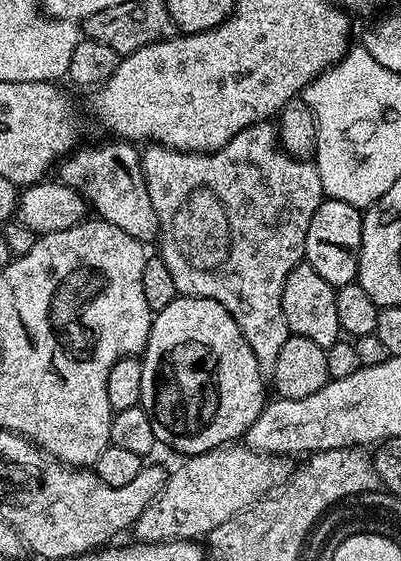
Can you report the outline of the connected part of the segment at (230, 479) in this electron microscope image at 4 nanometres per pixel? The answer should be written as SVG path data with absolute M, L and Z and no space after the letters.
M238 442L185 457L181 462L183 464L175 472L167 475L166 485L158 497L134 523L132 535L135 541L159 544L165 540L197 541L209 537L216 526L281 488L292 475L292 464L287 457L253 452Z

